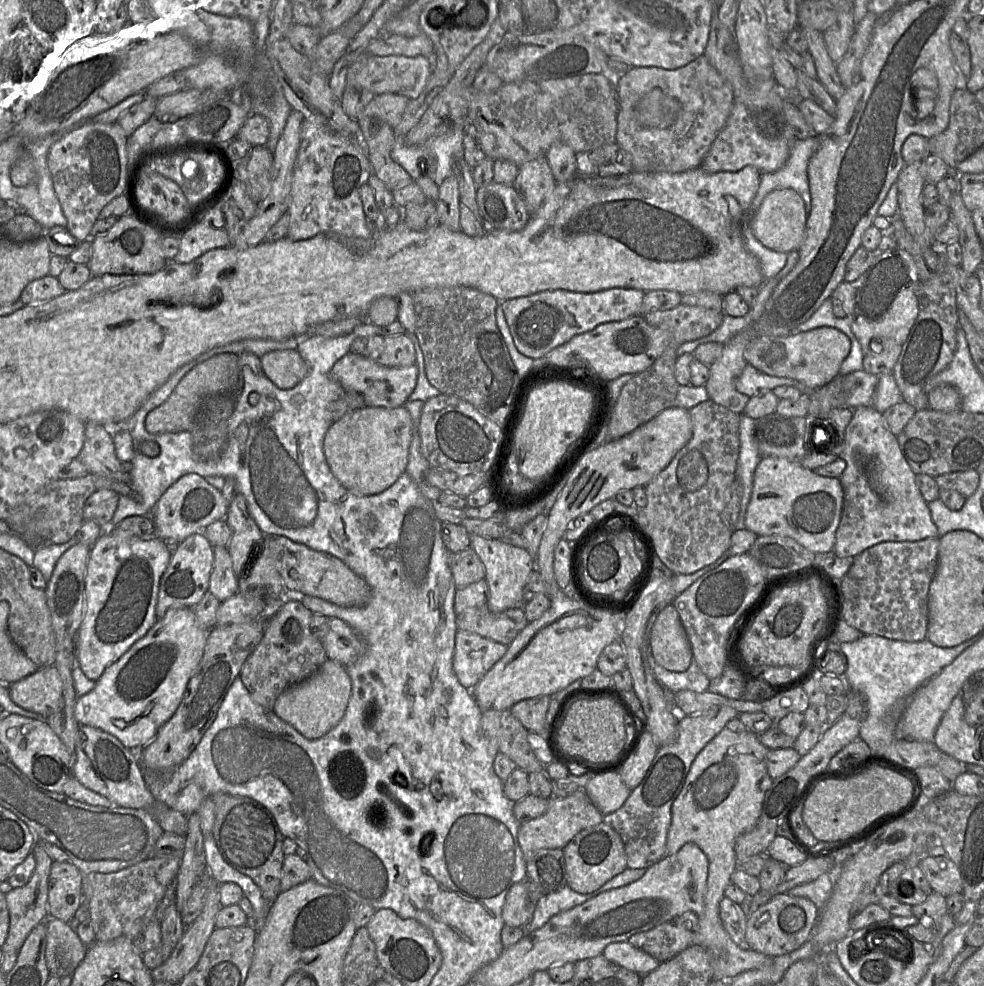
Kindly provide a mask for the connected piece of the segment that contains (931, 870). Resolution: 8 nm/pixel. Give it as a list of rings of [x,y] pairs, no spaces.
[[[924,855],[917,860],[933,892],[944,897],[962,892],[962,878],[959,868],[946,855]]]

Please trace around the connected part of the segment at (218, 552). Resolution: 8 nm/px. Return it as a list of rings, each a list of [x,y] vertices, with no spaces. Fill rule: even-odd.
[[[214,546],[214,563],[209,589],[220,602],[235,595],[239,589],[239,578],[234,573],[233,562],[226,546]]]

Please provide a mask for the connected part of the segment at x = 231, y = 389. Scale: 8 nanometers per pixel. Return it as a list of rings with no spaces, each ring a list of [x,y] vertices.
[[[232,353],[215,355],[194,366],[180,380],[168,399],[150,411],[145,419],[145,429],[151,434],[190,431],[203,402],[212,395],[236,395],[242,388],[242,376],[238,366],[238,356]]]

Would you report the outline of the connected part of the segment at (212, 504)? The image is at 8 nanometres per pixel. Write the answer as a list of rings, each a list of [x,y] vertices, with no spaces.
[[[195,473],[184,475],[164,492],[151,513],[156,535],[166,542],[181,543],[192,534],[205,531],[212,522],[225,519],[228,504],[222,492],[204,477]]]

